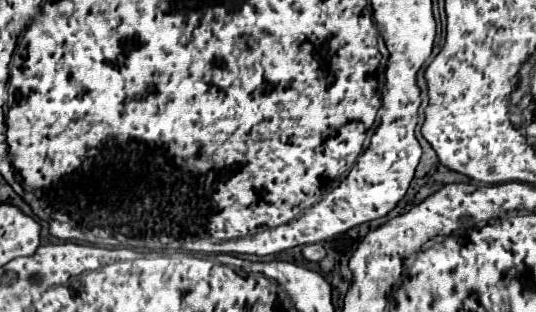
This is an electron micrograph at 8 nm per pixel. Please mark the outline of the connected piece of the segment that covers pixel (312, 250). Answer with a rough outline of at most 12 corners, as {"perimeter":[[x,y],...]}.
{"perimeter":[[320,243],[302,249],[308,261],[320,261],[326,255]]}

